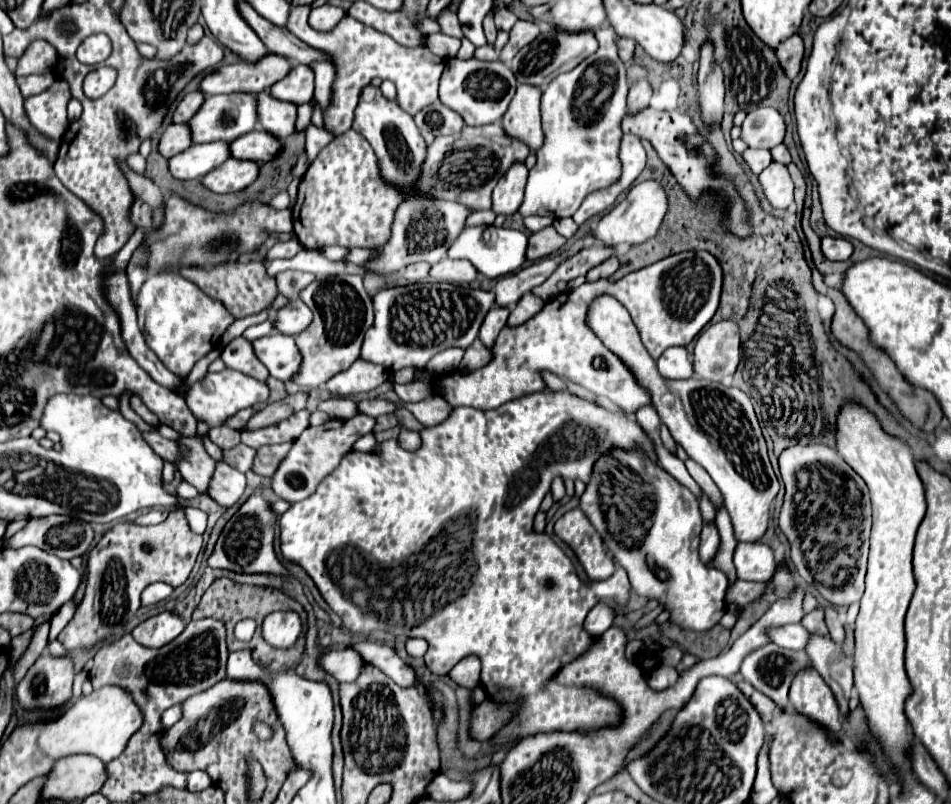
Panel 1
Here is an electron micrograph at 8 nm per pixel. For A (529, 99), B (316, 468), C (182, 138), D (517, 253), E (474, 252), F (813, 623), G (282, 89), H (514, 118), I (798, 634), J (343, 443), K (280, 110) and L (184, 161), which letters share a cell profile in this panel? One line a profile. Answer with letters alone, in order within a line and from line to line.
A H
B J
C
D E
F
G
I
K
L

